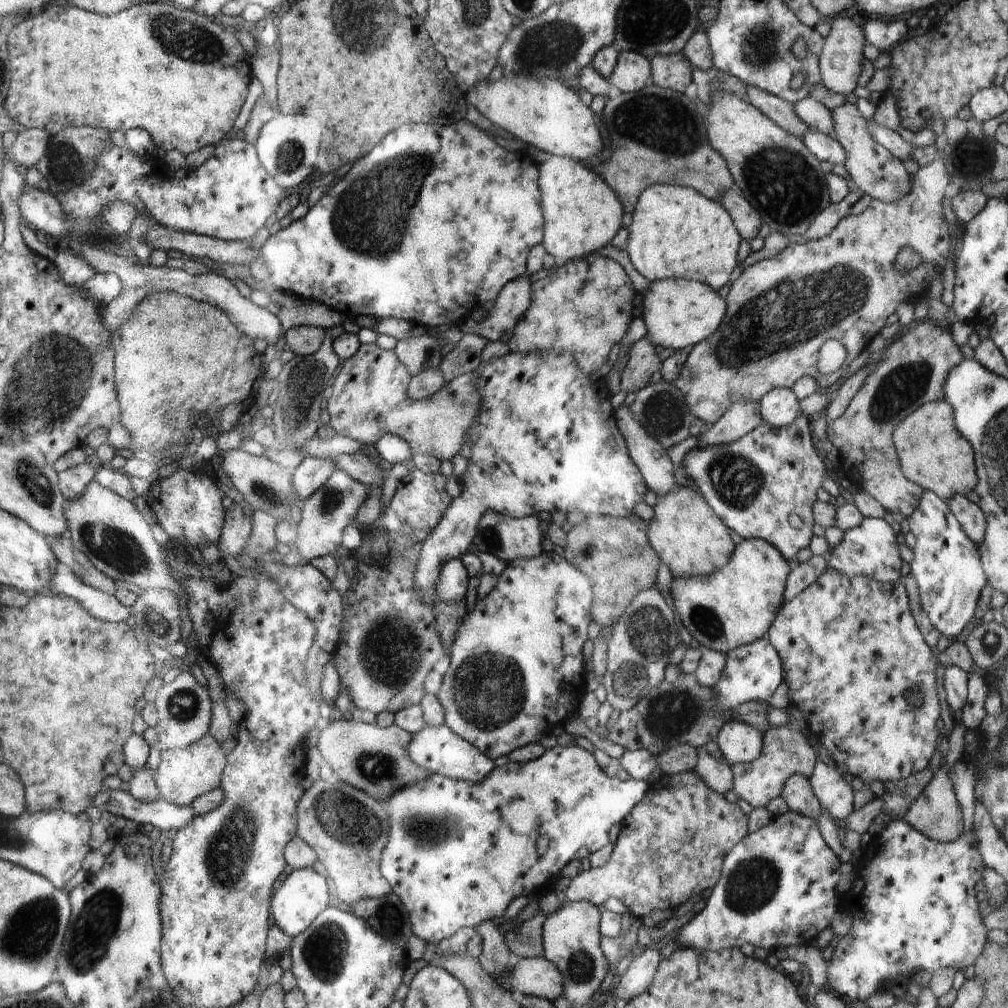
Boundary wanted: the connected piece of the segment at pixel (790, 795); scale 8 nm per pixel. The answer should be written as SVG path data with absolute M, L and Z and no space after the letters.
M794 774L781 790L781 797L786 801L789 811L797 811L810 818L818 818L822 814L818 798L812 794L810 782L805 776Z

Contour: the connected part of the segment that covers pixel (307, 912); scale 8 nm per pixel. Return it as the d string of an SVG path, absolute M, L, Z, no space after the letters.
M313 868L294 869L273 897L273 916L276 925L294 938L309 929L313 922L328 907L328 884Z

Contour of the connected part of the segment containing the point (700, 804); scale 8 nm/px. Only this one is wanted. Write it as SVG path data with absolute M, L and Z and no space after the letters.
M693 770L683 773L682 776L662 774L654 783L649 784L645 798L634 806L632 813L617 829L610 860L600 868L591 867L586 872L581 870L565 892L568 901L585 901L600 906L613 897L626 905L632 917L644 920L652 910L677 909L681 904L698 898L704 890L717 886L722 872L722 860L748 834L746 814L736 804L730 804L724 795L710 790Z

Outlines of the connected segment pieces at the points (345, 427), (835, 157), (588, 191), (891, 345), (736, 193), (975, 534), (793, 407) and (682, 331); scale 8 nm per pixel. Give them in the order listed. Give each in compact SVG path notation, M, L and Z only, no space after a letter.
M375 343L361 344L358 353L342 362L341 373L338 374L334 382L334 393L327 403L327 413L330 418L330 425L334 428L337 436L347 437L354 441L359 441L362 445L378 442L382 434L394 434L405 440L412 448L412 455L426 454L433 458L438 458L441 462L449 460L460 450L464 442L468 439L468 430L474 426L476 412L480 408L480 392L478 386L474 384L476 376L473 372L461 374L454 378L449 384L438 390L433 397L423 400L413 400L404 398L406 392L406 366L397 358L394 351L382 350Z
M809 128L808 132L804 134L804 144L820 163L829 162L835 166L846 166L846 152L834 137Z
M550 156L542 164L542 206L546 206L546 242L542 245L556 263L592 256L610 244L622 224L622 204L610 186L582 162L570 158Z
M926 320L913 324L893 341L888 342L886 348L875 360L876 368L870 370L870 376L862 382L860 390L850 400L842 416L827 426L828 440L840 455L839 472L850 480L854 488L870 494L886 511L898 518L911 517L914 510L921 505L924 488L918 486L917 483L910 482L910 479L905 477L896 446L893 443L894 428L925 403L945 400L945 382L949 378L950 370L962 364L963 360L960 348L954 344L950 332L938 326L930 326L926 324Z
M734 185L730 190L726 190L726 194L722 194L722 198L718 202L732 216L733 222L744 240L750 243L758 237L763 224L761 216L758 215L756 208L745 198L738 186Z
M954 495L948 502L953 514L960 520L962 530L980 548L982 538L985 538L984 528L986 528L982 510L970 502L967 496Z
M774 388L759 402L762 419L774 428L792 424L801 413L800 402L790 388Z
M689 279L656 280L650 283L645 294L641 296L641 315L652 336L654 345L679 351L687 346L694 347L708 339L724 319L726 304L712 286Z

